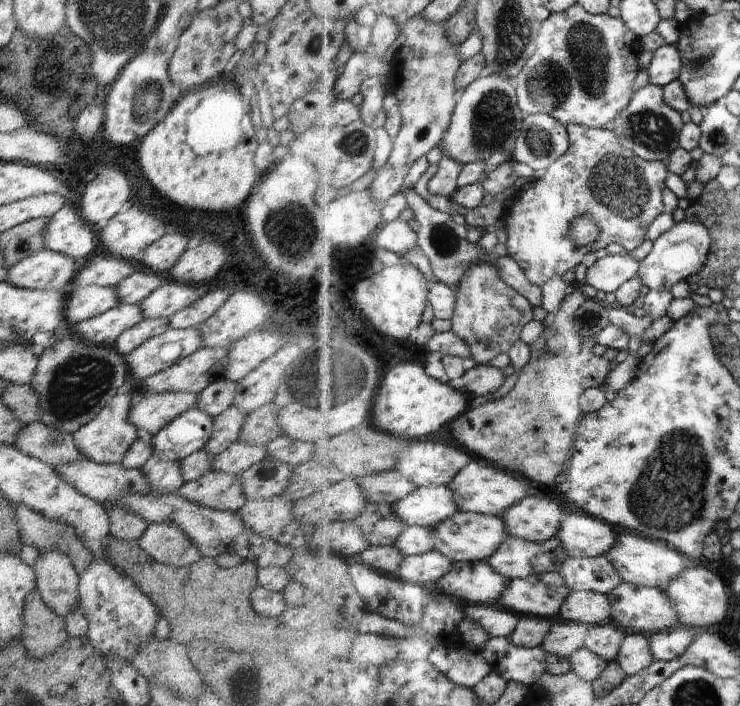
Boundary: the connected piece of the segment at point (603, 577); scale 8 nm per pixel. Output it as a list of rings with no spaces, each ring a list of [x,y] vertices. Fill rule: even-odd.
[[[606,555],[588,558],[571,557],[559,572],[574,591],[594,591],[610,596],[625,582],[620,571]]]

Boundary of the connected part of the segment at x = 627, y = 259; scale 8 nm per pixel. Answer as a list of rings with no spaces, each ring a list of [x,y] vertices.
[[[633,253],[626,255],[607,255],[598,260],[587,271],[584,283],[597,290],[615,293],[623,284],[638,276],[641,262]]]

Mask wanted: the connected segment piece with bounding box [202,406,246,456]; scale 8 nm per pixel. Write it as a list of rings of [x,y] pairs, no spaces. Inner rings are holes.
[[[228,407],[228,410],[214,418],[215,429],[211,432],[208,442],[202,449],[214,456],[224,452],[230,444],[237,440],[245,416],[243,412],[235,407]]]

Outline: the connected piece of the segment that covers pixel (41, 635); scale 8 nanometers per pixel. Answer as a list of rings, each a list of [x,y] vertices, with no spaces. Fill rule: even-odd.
[[[35,588],[23,610],[22,646],[32,659],[42,659],[60,649],[69,639],[65,620],[48,608]]]

